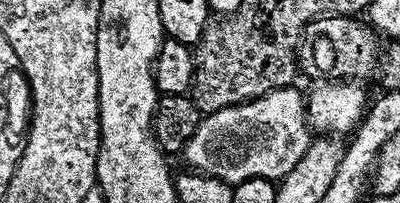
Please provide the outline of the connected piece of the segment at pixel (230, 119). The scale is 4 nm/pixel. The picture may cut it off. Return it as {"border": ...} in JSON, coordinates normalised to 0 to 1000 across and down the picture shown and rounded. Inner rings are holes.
{"border":[[[743,429],[683,438],[625,498],[510,562],[498,626],[488,626],[488,665],[463,709],[458,778],[475,837],[545,872],[570,911],[650,872],[693,901],[758,783],[775,690],[778,631],[758,458],[753,468]]]}

